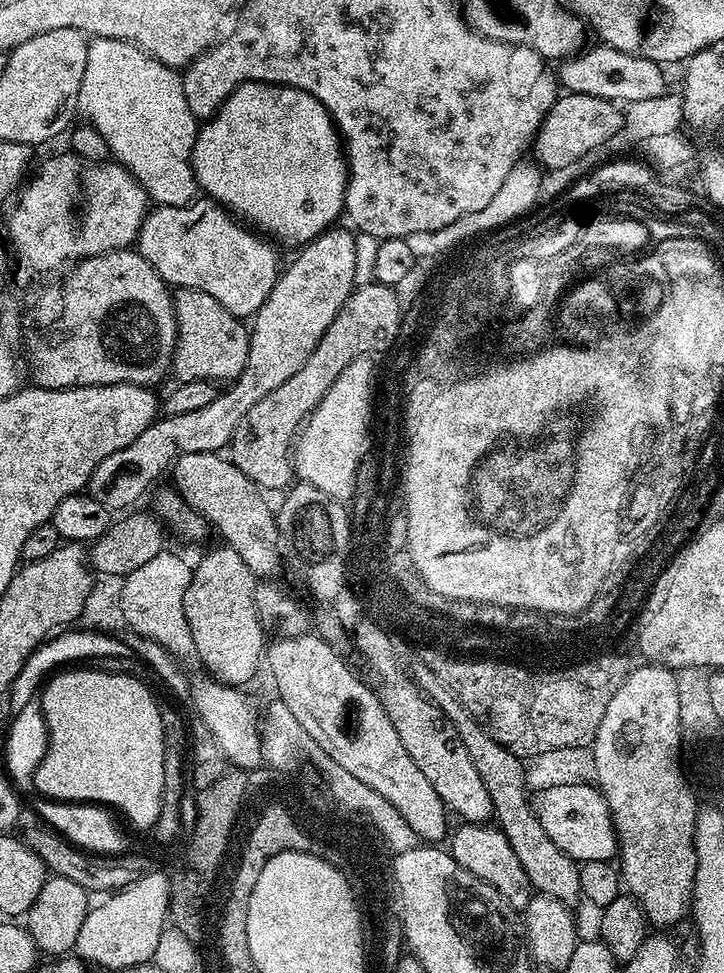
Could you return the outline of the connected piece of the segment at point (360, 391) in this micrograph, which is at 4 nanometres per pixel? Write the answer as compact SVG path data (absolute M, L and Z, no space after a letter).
M360 356L330 386L318 402L318 406L309 414L308 419L304 421L295 441L292 462L294 472L303 483L310 486L318 486L322 494L330 494L330 498L341 502L348 502L353 499L355 494L355 472L358 470L359 462L364 454L369 451L368 444L368 419L372 416L372 356Z

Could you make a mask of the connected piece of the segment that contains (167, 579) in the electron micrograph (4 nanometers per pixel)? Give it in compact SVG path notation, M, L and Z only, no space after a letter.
M165 550L127 576L128 586L124 592L124 611L139 629L136 636L160 643L166 652L179 658L191 657L196 650L184 613L184 592L192 581L192 570L191 563Z

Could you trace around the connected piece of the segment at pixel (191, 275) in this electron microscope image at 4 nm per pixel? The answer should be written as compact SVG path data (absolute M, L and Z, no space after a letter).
M197 198L186 206L162 204L153 207L144 217L135 247L140 256L146 258L150 266L154 266L154 270L165 284L173 289L202 290L210 294L210 298L218 298L218 302L222 302L222 306L226 306L230 314L241 318L255 317L256 311L268 301L270 290L274 290L276 279L282 271L282 263L280 264L279 258L276 257L277 245L271 239L261 238L251 227L241 223L223 204L217 204L211 198Z

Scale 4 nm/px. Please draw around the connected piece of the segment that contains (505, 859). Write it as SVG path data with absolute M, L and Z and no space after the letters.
M464 822L459 826L461 828L457 832L455 829L450 836L450 841L452 840L450 851L454 862L458 862L462 870L470 870L470 874L482 878L482 882L494 886L494 890L502 894L502 898L511 908L523 910L532 901L534 889L526 876L526 871L522 868L522 863L519 862L513 847L507 841L506 834L488 822L483 824Z

